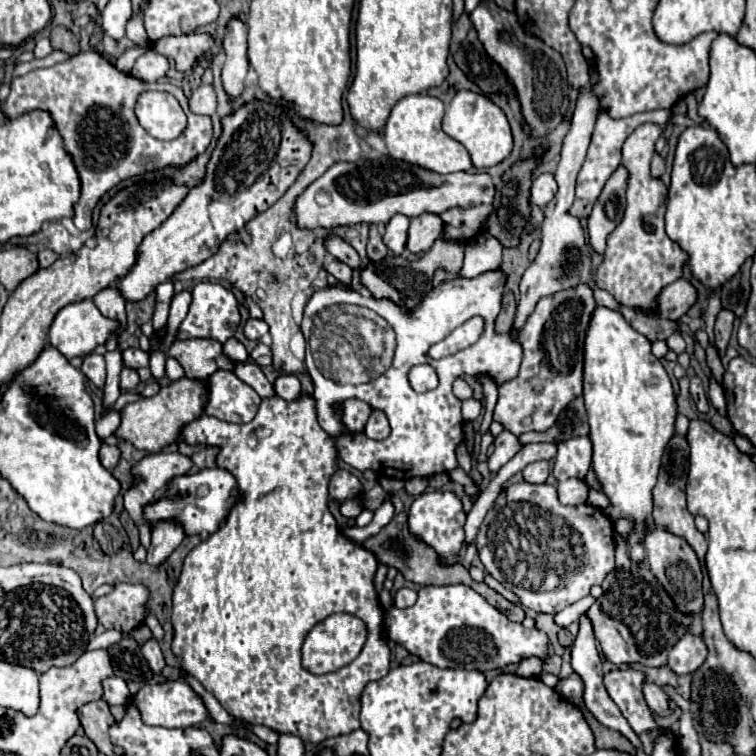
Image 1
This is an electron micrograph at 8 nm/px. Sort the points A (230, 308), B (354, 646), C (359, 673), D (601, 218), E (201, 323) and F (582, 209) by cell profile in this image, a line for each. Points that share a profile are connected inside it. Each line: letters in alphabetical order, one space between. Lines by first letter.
A E
B
C
D
F

